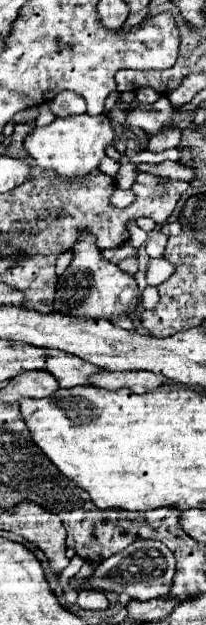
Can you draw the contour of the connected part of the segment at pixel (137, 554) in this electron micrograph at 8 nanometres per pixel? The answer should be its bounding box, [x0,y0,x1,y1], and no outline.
[79,540,175,600]

